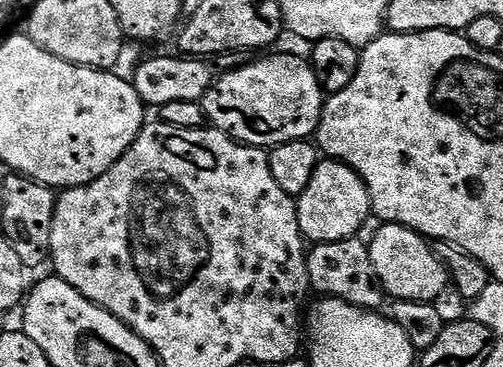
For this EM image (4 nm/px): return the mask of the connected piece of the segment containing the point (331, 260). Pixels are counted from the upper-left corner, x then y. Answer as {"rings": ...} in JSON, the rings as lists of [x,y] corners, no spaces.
{"rings":[[[361,239],[348,241],[323,241],[314,244],[308,250],[305,262],[309,272],[309,284],[318,289],[321,297],[334,297],[361,309],[380,310],[381,304],[387,301],[387,294],[381,288],[381,280],[377,277],[375,263],[371,263],[368,244]]]}

